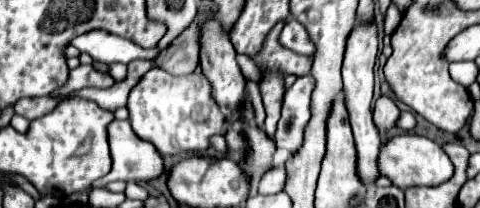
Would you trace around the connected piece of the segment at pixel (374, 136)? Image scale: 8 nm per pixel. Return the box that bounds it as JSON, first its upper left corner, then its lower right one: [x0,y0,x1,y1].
[342,21,380,187]

